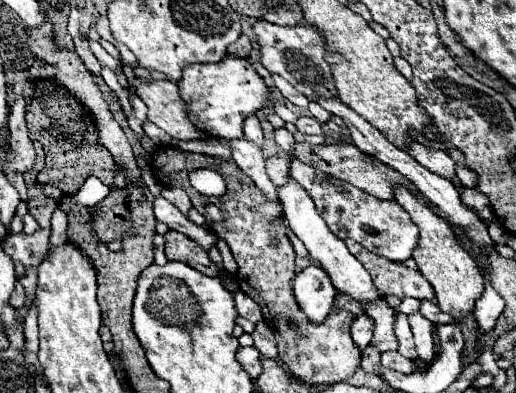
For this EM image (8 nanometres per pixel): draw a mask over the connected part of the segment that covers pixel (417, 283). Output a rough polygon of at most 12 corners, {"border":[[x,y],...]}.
{"border":[[346,239],[378,295],[434,301],[420,271]]}

